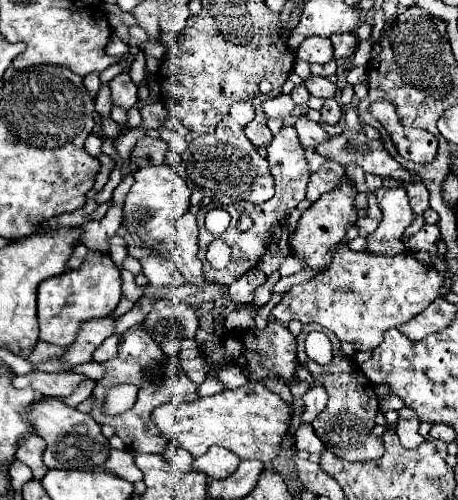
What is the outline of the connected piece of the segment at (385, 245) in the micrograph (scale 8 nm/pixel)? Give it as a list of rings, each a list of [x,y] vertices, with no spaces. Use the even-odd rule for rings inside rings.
[[[379,188],[377,192],[379,206],[383,210],[383,220],[375,232],[369,234],[367,252],[377,254],[399,254],[405,250],[403,232],[415,220],[415,214],[409,206],[405,188]]]

